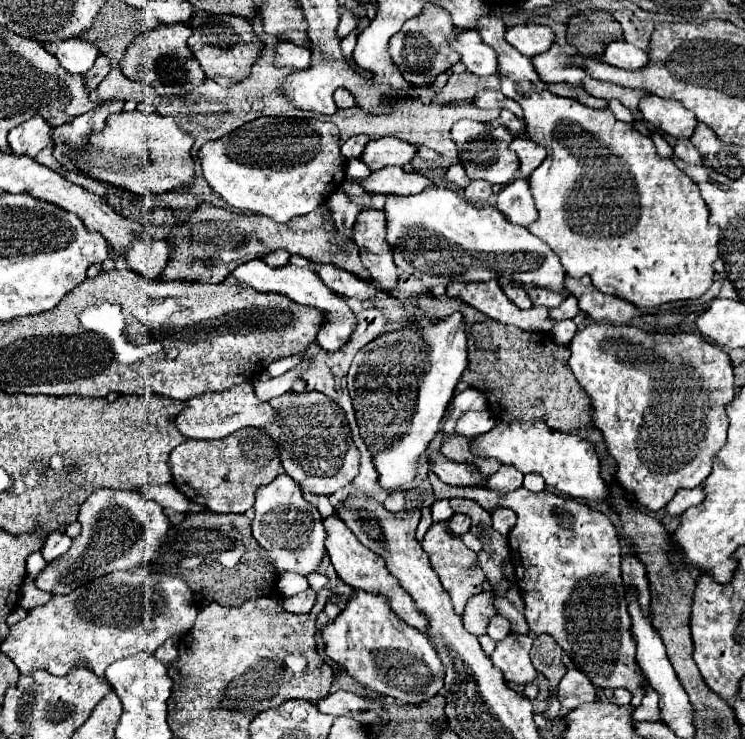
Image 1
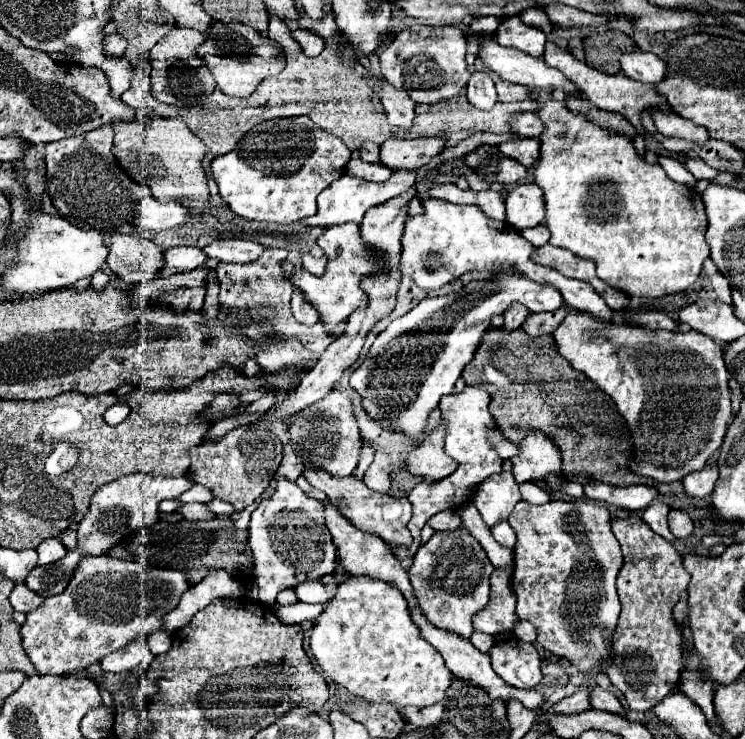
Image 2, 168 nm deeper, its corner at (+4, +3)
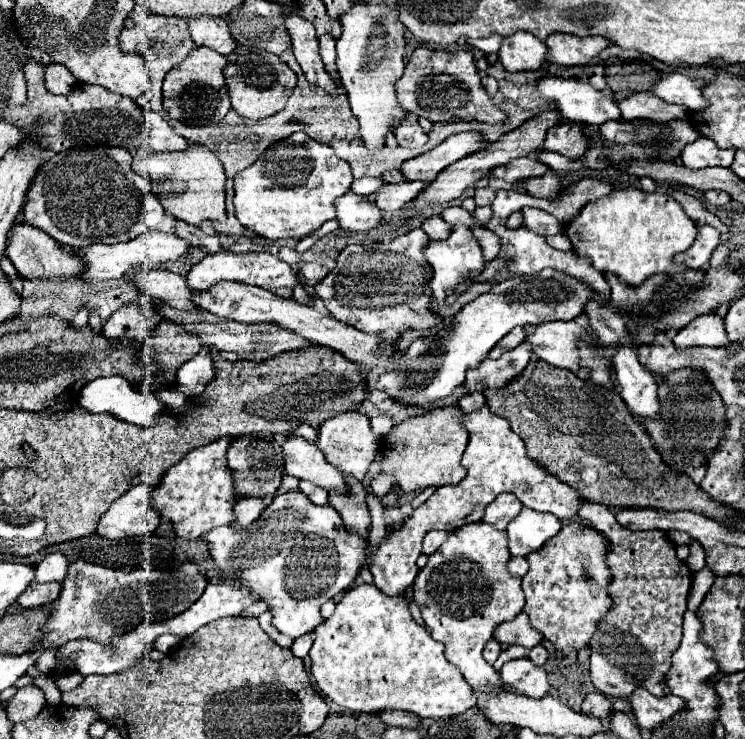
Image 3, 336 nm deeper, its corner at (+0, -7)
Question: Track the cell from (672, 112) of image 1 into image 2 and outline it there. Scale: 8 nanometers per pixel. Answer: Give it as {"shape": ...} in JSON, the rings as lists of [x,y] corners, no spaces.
{"shape":[[[655,110],[655,128],[667,138],[683,138],[697,144],[705,144],[709,140],[709,134],[703,126],[697,126],[677,114],[659,114],[659,110]]]}

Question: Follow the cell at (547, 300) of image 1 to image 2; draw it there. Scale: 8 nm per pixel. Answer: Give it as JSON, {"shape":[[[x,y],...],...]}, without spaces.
{"shape":[[[509,270],[485,282],[471,282],[459,292],[427,298],[409,314],[393,320],[377,334],[363,364],[349,378],[349,386],[361,394],[367,416],[375,418],[383,428],[401,432],[411,442],[421,442],[429,414],[437,408],[443,394],[453,392],[463,368],[473,360],[483,332],[491,328],[491,316],[503,314],[511,302],[527,306],[529,312],[557,310],[563,306],[557,288],[535,284]]]}

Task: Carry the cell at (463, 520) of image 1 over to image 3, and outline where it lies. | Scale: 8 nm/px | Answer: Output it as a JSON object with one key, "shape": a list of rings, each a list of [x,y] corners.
{"shape":[[[439,530],[429,532],[423,540],[423,554],[427,554],[427,556],[433,554],[445,542],[445,538],[447,538],[447,532],[439,532]]]}

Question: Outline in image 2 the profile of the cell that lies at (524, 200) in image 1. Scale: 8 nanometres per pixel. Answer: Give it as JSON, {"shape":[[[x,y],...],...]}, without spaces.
{"shape":[[[517,184],[505,196],[507,222],[515,230],[539,226],[543,220],[543,192],[537,184]]]}

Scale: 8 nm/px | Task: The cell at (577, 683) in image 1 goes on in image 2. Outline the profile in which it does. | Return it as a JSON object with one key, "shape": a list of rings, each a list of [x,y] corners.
{"shape":[[[599,686],[589,688],[589,702],[591,702],[591,706],[597,708],[597,710],[607,710],[607,712],[615,712],[615,714],[623,714],[623,716],[625,716],[623,706],[621,706],[619,700],[613,696],[613,692],[603,690],[603,688],[599,688]]]}

